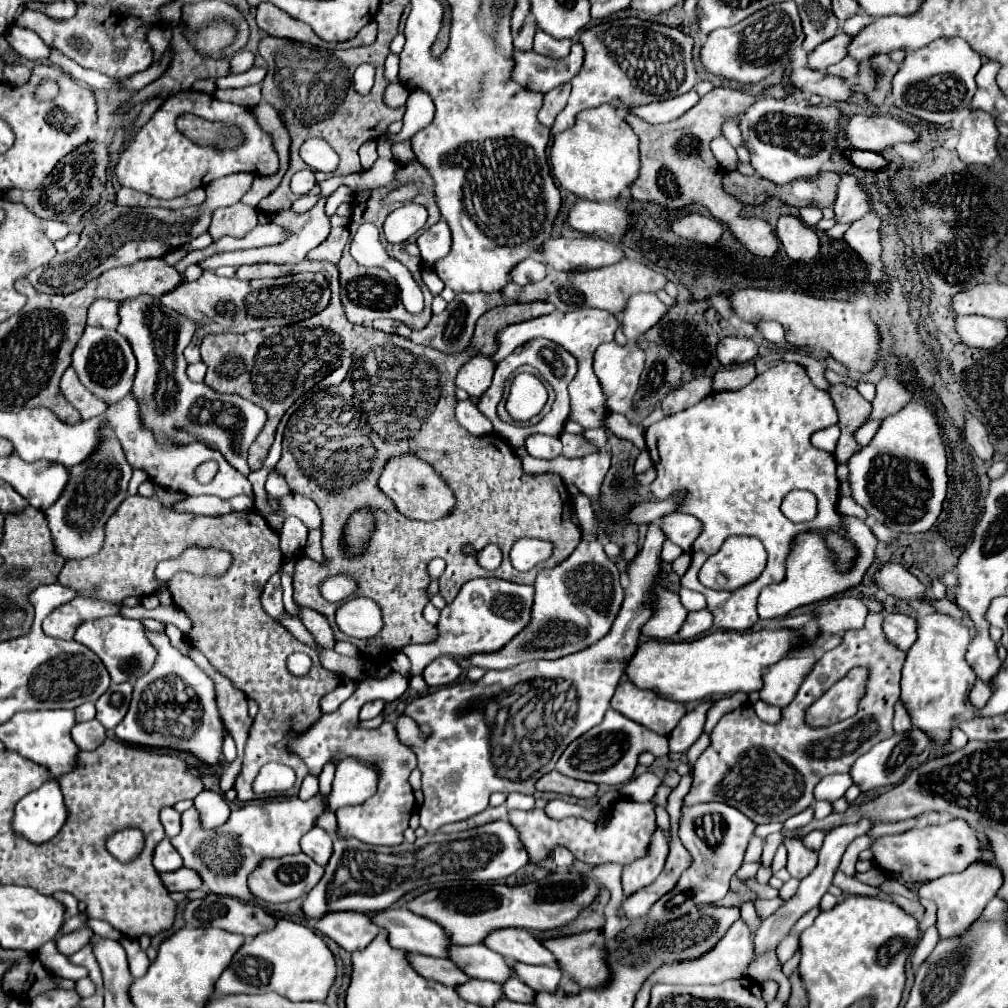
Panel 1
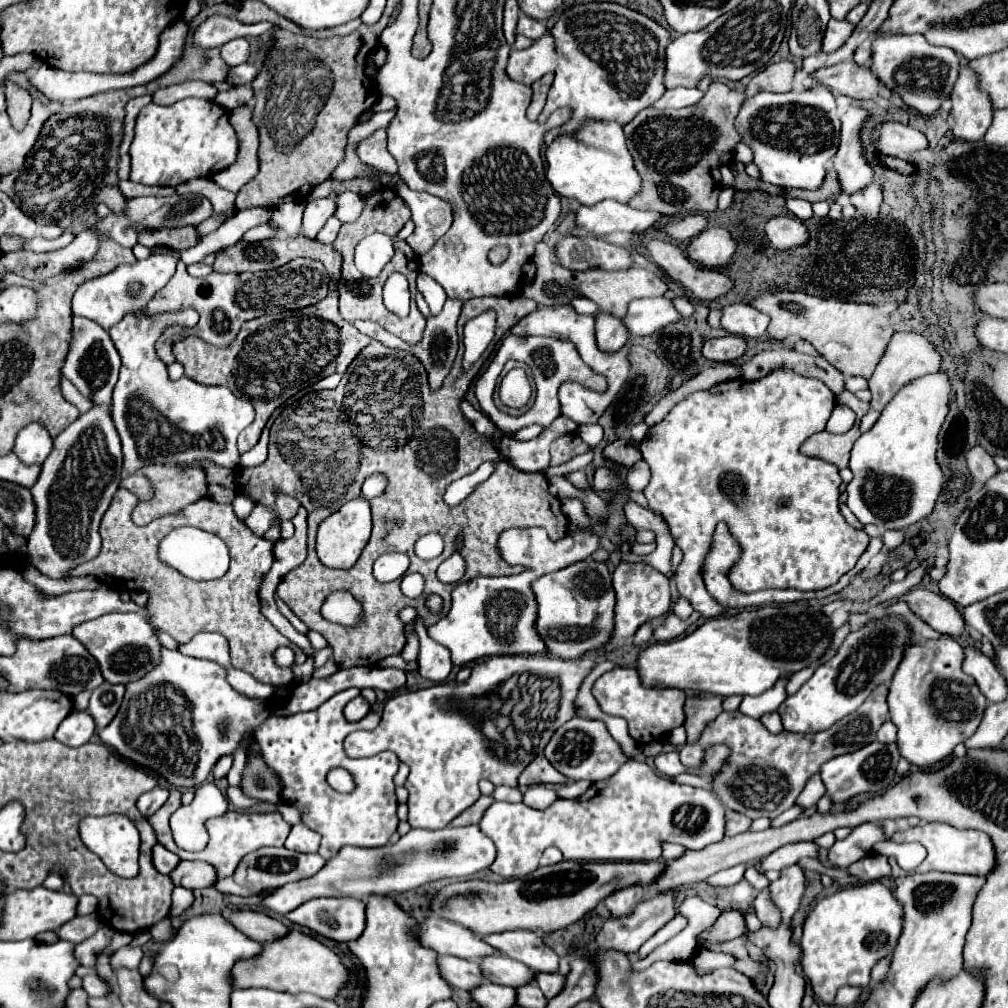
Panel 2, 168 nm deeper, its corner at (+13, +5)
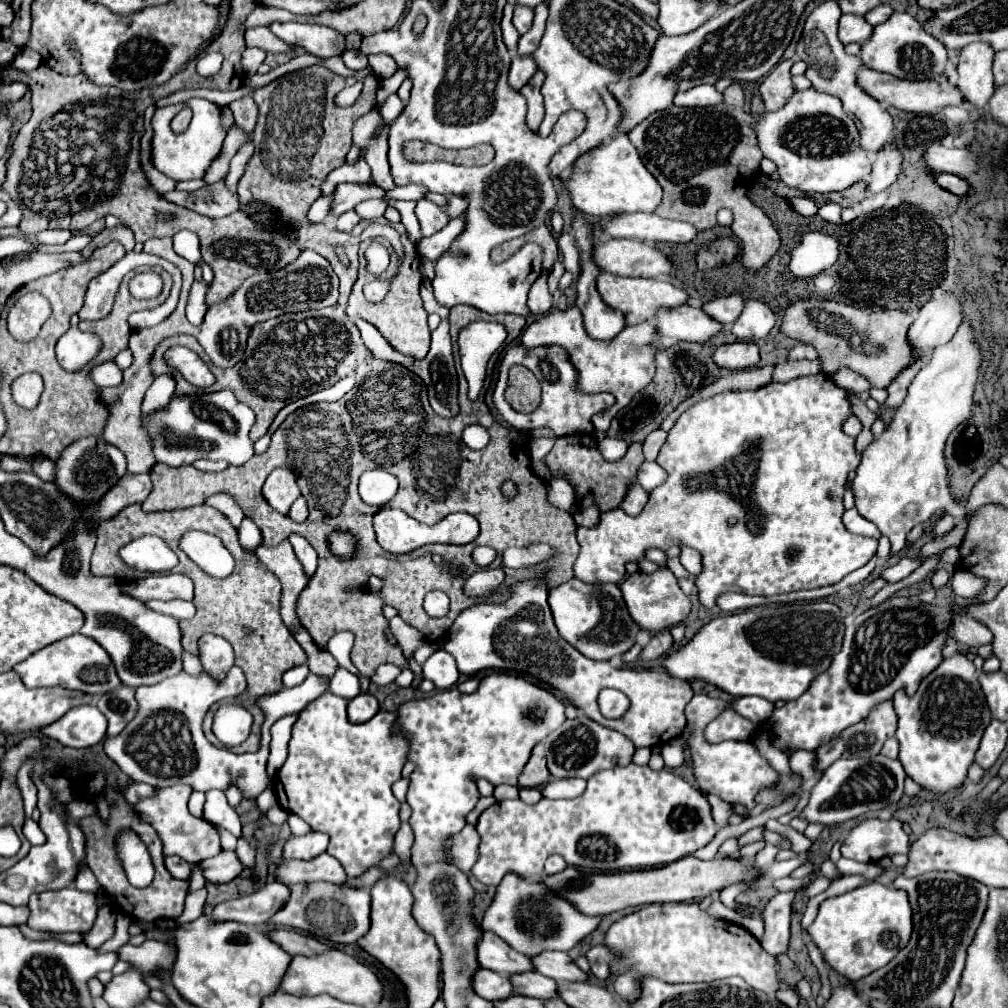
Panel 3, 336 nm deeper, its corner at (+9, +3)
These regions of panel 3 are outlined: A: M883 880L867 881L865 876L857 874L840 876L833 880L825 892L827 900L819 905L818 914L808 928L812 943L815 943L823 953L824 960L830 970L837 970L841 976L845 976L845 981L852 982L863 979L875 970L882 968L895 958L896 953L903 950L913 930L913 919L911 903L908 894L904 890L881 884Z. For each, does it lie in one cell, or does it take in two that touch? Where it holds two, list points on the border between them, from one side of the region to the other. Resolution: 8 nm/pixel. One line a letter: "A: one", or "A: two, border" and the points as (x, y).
A: two, border (867, 882), (847, 891), (827, 898)

